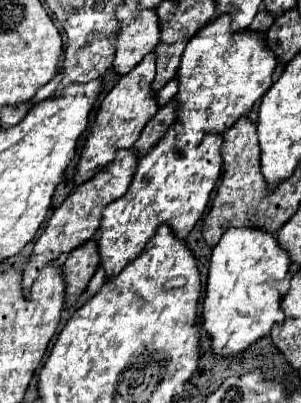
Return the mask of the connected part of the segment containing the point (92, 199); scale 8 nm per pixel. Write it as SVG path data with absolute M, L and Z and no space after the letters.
M128 148L128 150L118 150L116 152L116 158L114 162L110 162L108 166L104 166L94 178L86 180L84 184L76 186L72 194L66 196L66 200L54 210L52 218L48 220L44 232L40 234L40 238L36 240L36 246L34 246L34 254L30 254L30 260L26 262L24 266L24 278L22 278L22 288L24 288L24 294L28 296L30 292L30 286L32 282L36 280L36 276L40 274L40 270L50 262L50 260L58 260L62 258L62 254L68 254L70 250L74 250L76 246L84 244L86 240L94 238L98 226L100 226L100 220L102 220L102 210L114 202L116 198L124 196L130 182L132 182L132 176L136 172L136 166L138 166L138 154Z

